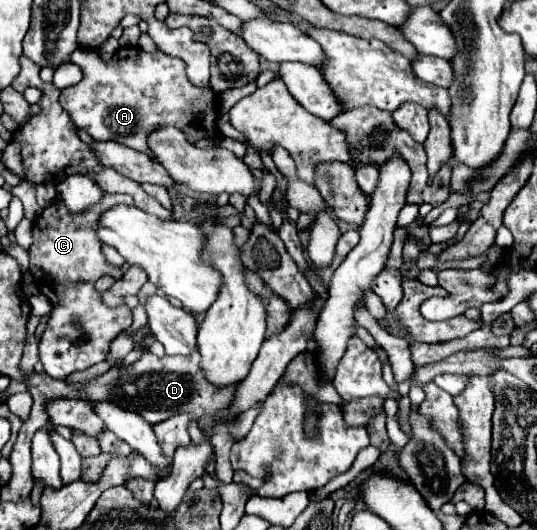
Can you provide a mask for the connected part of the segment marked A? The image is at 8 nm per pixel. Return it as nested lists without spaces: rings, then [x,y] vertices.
[[[122,48],[110,62],[102,62],[96,52],[74,50],[72,62],[82,66],[84,78],[60,92],[60,104],[72,122],[94,140],[116,140],[134,150],[150,154],[146,134],[154,126],[170,124],[190,134],[190,142],[216,132],[216,98],[212,90],[198,90],[184,72],[184,62],[166,54],[150,54],[140,48]]]

